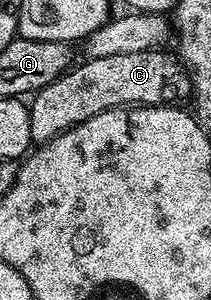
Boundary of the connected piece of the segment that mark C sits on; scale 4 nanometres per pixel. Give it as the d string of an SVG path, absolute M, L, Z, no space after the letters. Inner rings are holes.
M164 51L114 53L114 57L77 62L53 83L31 96L28 112L33 144L46 144L82 121L121 105L159 107L183 104L183 99L187 100L192 93L192 76L175 54L167 55Z

